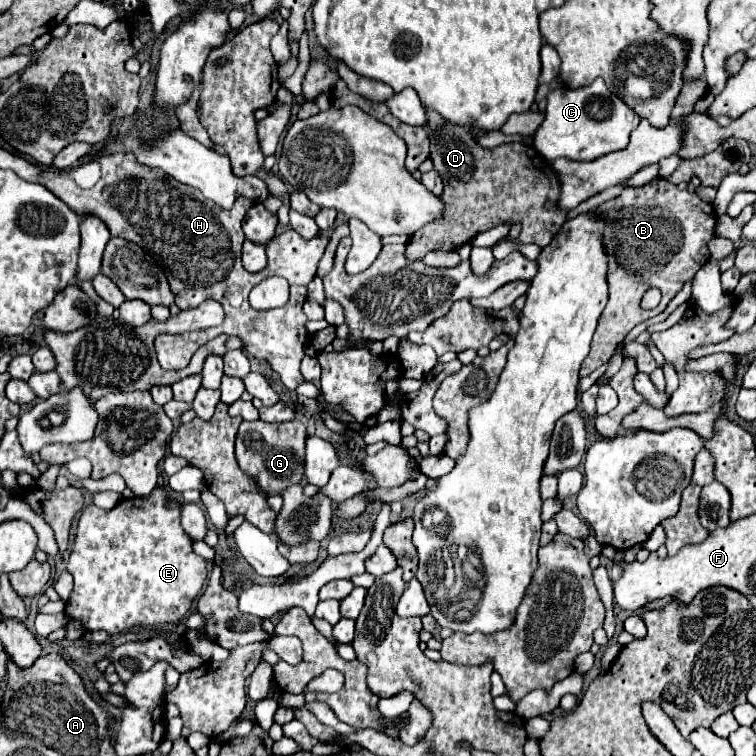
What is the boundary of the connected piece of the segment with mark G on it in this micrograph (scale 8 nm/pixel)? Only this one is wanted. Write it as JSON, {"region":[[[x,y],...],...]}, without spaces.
{"region":[[[262,420],[242,422],[236,436],[238,466],[256,480],[266,494],[282,494],[292,484],[304,480],[304,424],[300,420],[268,424]]]}

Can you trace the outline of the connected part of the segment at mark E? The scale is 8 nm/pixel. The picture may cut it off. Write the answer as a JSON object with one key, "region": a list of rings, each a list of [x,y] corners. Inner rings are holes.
{"region":[[[154,488],[146,498],[124,498],[112,510],[86,506],[78,520],[74,546],[68,560],[68,572],[74,576],[74,592],[68,600],[68,618],[80,620],[88,632],[104,630],[110,636],[132,632],[136,628],[160,628],[186,620],[192,602],[198,598],[208,568],[204,558],[194,554],[192,538],[180,526],[180,510],[166,508],[170,492]]]}

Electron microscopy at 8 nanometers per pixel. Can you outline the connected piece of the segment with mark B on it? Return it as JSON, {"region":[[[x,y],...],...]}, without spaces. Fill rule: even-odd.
{"region":[[[662,178],[638,188],[626,188],[618,198],[600,204],[598,210],[606,216],[604,244],[610,254],[610,300],[600,316],[592,350],[580,368],[580,376],[588,376],[608,362],[618,342],[622,342],[634,326],[658,316],[666,308],[684,282],[692,280],[694,274],[710,260],[708,242],[716,236],[714,206],[702,202],[694,190],[680,190]],[[654,286],[660,288],[662,302],[654,310],[644,310],[640,300],[646,290]]]}

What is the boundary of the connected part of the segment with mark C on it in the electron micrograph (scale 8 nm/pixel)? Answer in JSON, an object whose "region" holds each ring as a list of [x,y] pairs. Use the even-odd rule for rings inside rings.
{"region":[[[600,78],[576,90],[556,88],[548,94],[548,100],[550,104],[546,106],[544,122],[536,134],[532,134],[532,144],[550,162],[558,158],[592,162],[604,154],[622,150],[628,146],[630,134],[640,122],[640,116],[628,108],[614,92],[610,92]]]}

